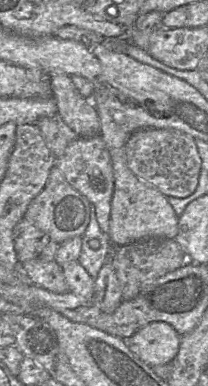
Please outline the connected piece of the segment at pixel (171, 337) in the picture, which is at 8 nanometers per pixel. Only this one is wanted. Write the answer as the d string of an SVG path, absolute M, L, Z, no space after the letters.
M152 322L126 340L129 349L152 366L170 364L180 347L181 336L166 322Z

